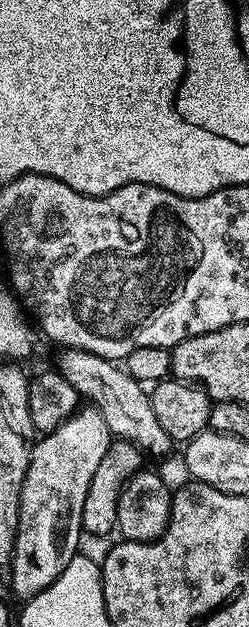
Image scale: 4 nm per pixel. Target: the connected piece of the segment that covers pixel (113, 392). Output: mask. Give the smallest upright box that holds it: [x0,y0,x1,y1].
[57,348,173,457]

